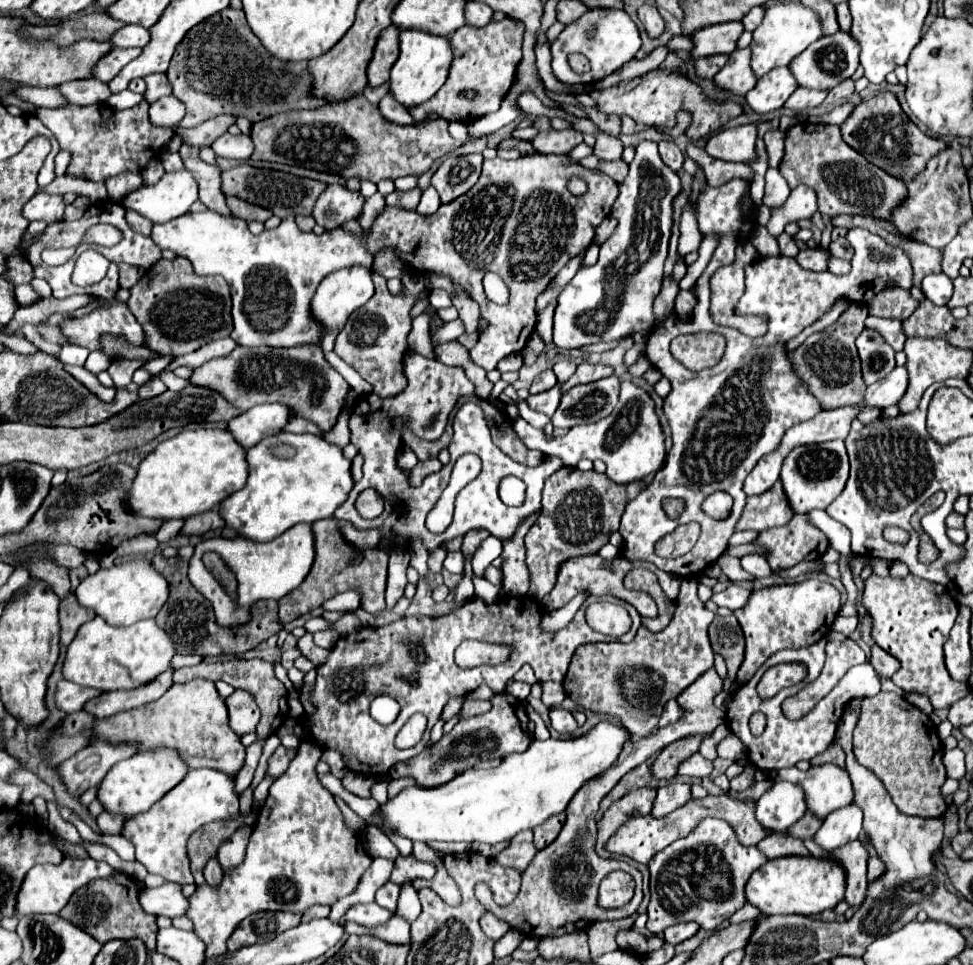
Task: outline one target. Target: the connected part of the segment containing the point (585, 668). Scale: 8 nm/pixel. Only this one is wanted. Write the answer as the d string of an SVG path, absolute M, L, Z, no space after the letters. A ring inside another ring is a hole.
M683 579L675 617L669 627L651 633L641 627L631 643L589 643L581 645L569 665L563 681L565 693L583 709L593 713L607 713L621 721L621 725L635 737L647 737L657 729L663 705L675 699L701 673L713 667L713 651L707 637L709 621L715 613L707 611L697 597L697 581ZM633 673L637 679L625 677Z

